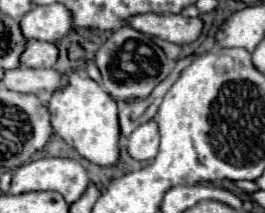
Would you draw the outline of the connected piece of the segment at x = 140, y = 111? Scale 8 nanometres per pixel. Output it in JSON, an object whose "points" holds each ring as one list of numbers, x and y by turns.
{"points":[[191,56,179,60,175,64,175,68,171,70,171,74,143,100,133,100,133,102,125,102,119,106,119,130,121,136,127,138,137,126,141,126,143,122,149,122,155,118,157,110,159,110,159,102,163,102,163,96,167,94,167,90,171,88,171,84,175,82,175,78,179,76,179,72,191,64]]}

